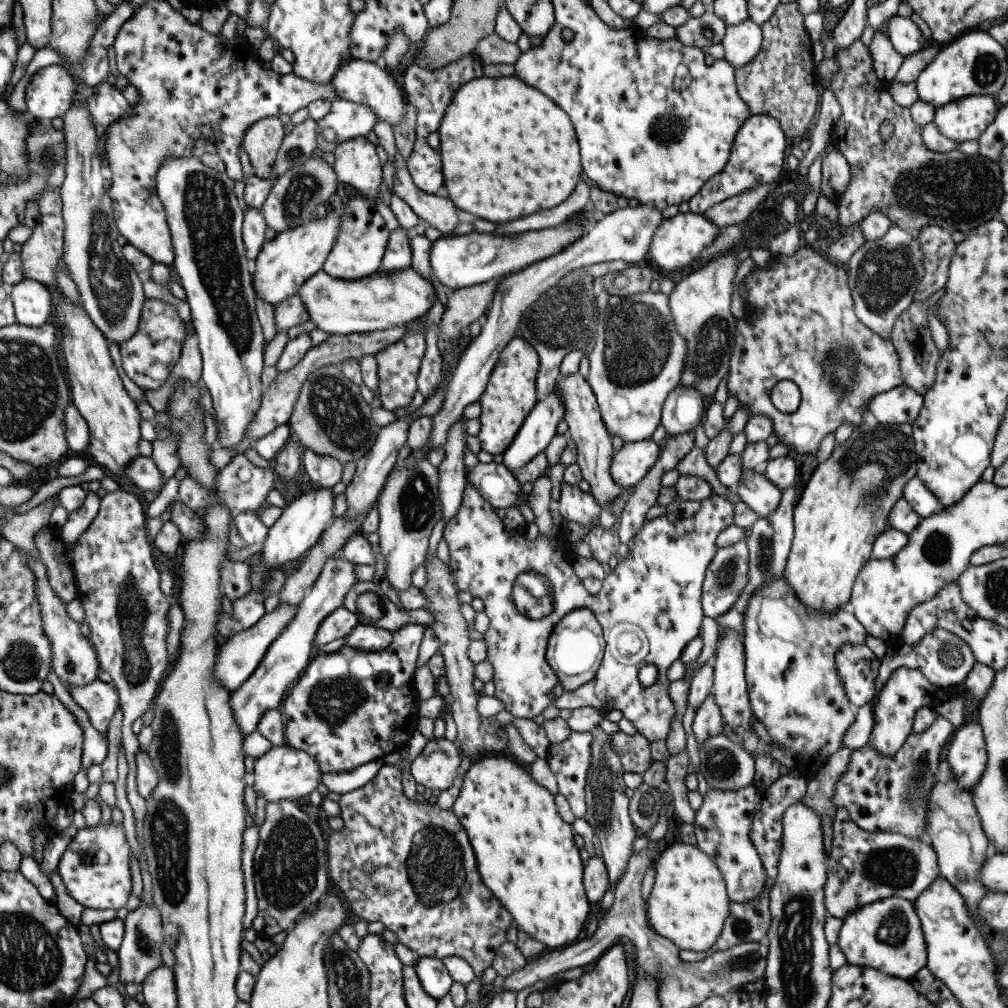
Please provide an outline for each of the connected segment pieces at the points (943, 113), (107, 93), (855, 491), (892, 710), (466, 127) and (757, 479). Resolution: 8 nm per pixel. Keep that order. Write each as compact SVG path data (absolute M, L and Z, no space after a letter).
M973 95L934 108L932 123L947 138L959 142L977 140L991 124L999 103L993 96Z
M106 81L91 87L91 95L86 99L86 109L97 139L104 135L107 125L132 113L127 99Z
M863 423L859 427L853 430L853 433L845 442L841 442L840 446L835 446L831 455L825 462L818 464L812 475L800 494L799 499L796 501L793 507L792 519L793 519L793 536L791 547L785 562L785 566L782 572L783 578L786 583L790 586L790 591L794 592L796 599L800 600L800 603L804 607L817 611L818 613L826 613L827 611L834 611L845 605L850 597L852 584L860 571L861 566L869 560L873 560L872 547L876 536L879 536L887 528L886 516L888 515L889 509L895 504L896 500L899 500L903 496L903 486L907 484L907 480L915 477L915 456L913 453L913 440L912 430L909 424L875 424L875 423Z
M904 665L898 666L882 684L881 692L877 694L872 713L874 714L873 726L869 735L869 744L883 756L891 756L898 752L907 736L912 733L912 720L918 708L933 705L941 693L941 688L933 686L919 671L907 668Z
M478 77L457 89L445 107L437 127L438 153L447 198L469 214L489 222L507 222L533 214L543 208L553 208L573 192L579 180L578 142L569 117L550 98L527 86L516 77Z
M742 469L737 494L739 501L754 510L760 518L775 510L781 498L780 490L763 474L753 472L752 469Z

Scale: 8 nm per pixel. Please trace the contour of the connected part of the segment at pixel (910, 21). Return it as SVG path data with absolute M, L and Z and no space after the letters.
M891 16L883 27L883 32L887 35L893 50L904 57L923 49L923 42L926 39L913 17Z

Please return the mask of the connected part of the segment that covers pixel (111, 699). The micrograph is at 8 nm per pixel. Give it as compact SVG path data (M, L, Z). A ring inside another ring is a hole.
M95 679L92 683L80 687L64 685L73 702L87 713L91 726L99 734L104 734L112 714L119 706L117 692L111 683Z

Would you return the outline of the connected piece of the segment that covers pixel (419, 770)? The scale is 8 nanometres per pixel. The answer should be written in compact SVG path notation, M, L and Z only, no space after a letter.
M432 738L409 764L408 770L413 780L424 788L445 790L459 772L459 753L454 741Z

